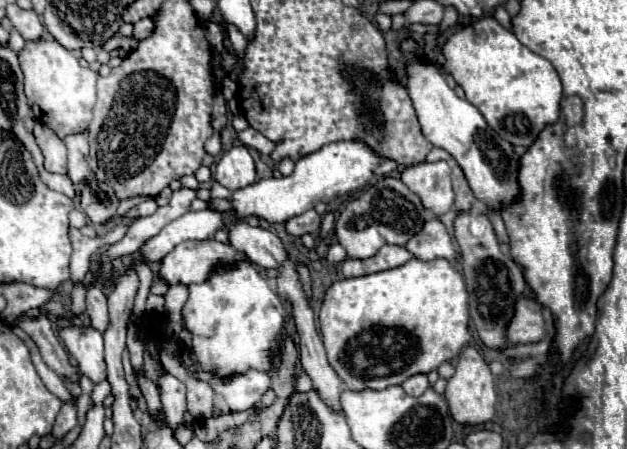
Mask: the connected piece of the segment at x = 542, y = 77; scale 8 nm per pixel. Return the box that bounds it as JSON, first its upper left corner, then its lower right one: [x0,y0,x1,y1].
[443,17,561,147]

